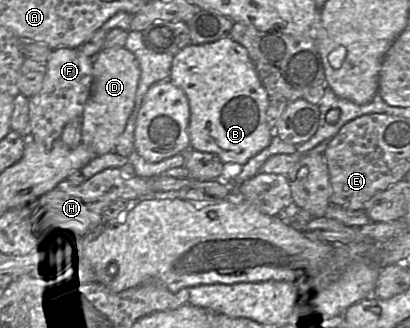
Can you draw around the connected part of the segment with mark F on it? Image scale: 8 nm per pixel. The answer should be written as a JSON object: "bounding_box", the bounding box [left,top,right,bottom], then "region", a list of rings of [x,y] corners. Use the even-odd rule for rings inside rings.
{"bounding_box":[29,47,93,146],"region":[[[61,47],[51,50],[45,65],[46,74],[42,89],[38,94],[29,98],[29,122],[31,126],[29,139],[50,146],[60,138],[66,124],[75,118],[80,118],[83,113],[93,84],[93,58],[84,55],[78,48]]]}

